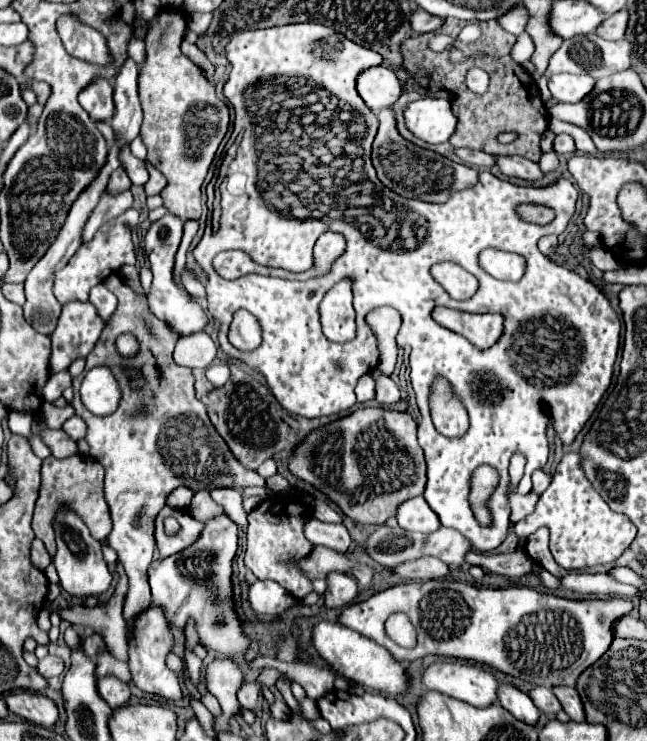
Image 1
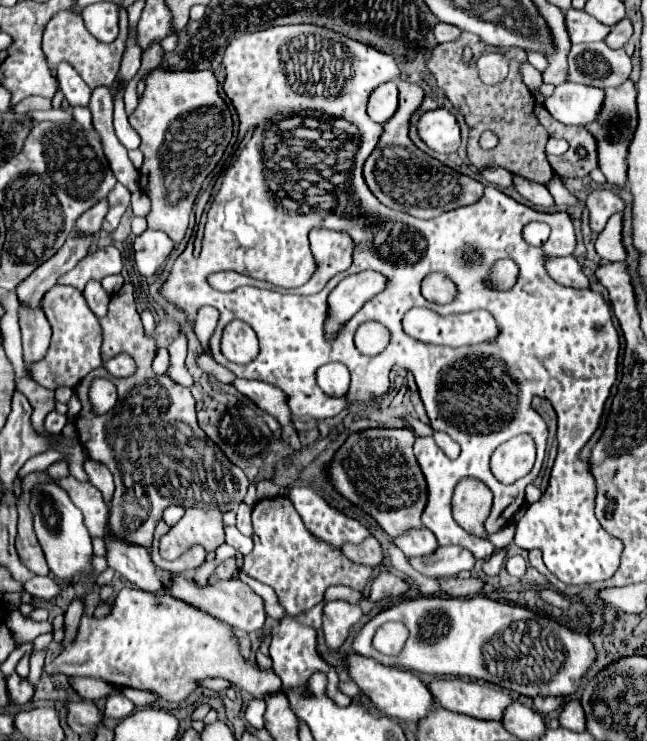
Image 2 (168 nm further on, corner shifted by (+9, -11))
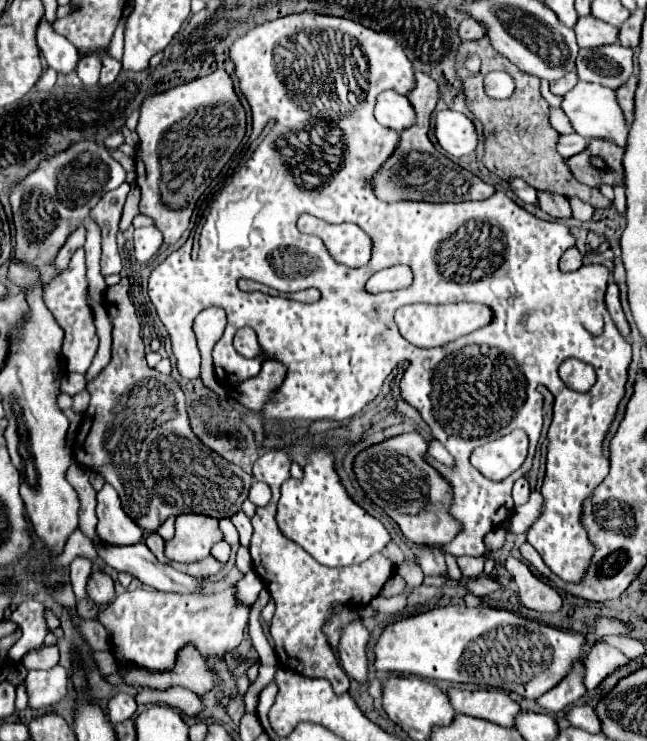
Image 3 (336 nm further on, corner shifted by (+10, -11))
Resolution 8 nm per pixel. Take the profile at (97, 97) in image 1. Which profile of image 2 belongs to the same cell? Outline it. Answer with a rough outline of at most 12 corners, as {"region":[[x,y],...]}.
{"region":[[57,66],[59,88],[75,106],[89,106],[91,88],[71,68]]}

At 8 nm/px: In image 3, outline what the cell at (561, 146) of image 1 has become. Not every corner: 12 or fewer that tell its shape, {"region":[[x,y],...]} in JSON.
{"region":[[560,136],[558,152],[568,158],[588,148],[584,136]]}

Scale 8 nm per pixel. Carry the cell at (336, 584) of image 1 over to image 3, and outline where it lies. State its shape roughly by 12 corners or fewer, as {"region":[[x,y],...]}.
{"region":[[358,620],[344,628],[342,668],[366,684],[370,632]]}

